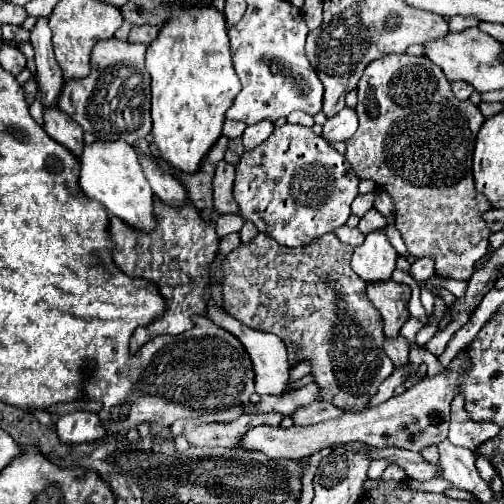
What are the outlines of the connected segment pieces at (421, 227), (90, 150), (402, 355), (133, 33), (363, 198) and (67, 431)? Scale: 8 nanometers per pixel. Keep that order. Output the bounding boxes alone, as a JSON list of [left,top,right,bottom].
[[346,54,492,280],[80,140,154,230],[384,336,408,366],[128,26,158,44],[352,192,374,216],[56,412,104,444]]

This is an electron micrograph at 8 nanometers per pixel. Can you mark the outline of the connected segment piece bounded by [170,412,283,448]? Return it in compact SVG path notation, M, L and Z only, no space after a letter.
M278 412L244 414L236 422L230 422L228 426L204 424L199 420L177 420L170 426L170 440L176 440L178 436L185 433L185 428L188 428L190 446L237 448L240 438L248 431L248 428L264 424L279 426L282 418L283 415Z

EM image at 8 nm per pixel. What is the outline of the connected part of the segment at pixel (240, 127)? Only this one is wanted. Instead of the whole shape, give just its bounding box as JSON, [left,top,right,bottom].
[222,120,247,138]

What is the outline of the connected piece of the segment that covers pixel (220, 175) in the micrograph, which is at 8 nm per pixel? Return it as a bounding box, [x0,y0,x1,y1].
[212,162,236,214]

